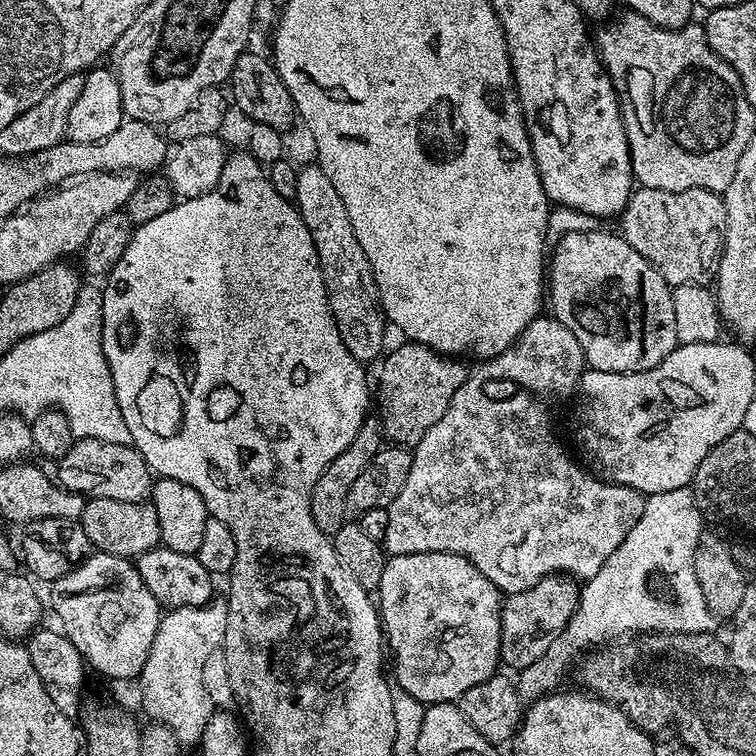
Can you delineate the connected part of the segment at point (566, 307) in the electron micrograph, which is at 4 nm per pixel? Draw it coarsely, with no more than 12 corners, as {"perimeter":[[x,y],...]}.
{"perimeter":[[624,240],[551,249],[550,312],[588,368],[678,347],[672,288]]}

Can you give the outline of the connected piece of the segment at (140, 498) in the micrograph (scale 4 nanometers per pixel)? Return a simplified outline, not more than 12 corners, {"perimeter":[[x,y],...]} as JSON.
{"perimeter":[[77,439],[46,471],[68,492],[143,504],[154,473],[131,444]]}

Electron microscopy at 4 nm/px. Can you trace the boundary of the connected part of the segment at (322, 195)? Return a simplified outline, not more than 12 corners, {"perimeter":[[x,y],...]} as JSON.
{"perimeter":[[319,164],[294,203],[346,350],[385,351],[386,321],[350,214]]}

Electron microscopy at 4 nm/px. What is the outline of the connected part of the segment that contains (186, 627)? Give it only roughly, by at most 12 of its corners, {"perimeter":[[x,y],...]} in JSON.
{"perimeter":[[228,605],[160,617],[138,677],[148,718],[180,746],[214,715],[206,658],[222,648]]}

